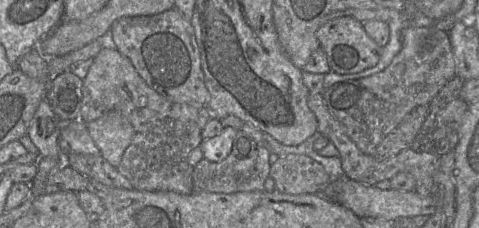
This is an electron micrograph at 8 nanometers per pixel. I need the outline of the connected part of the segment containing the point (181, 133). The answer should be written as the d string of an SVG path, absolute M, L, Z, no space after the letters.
M102 48L83 79L81 120L88 123L111 111L120 112L134 129L134 137L117 167L118 172L132 184L134 189L172 191L183 195L189 195L195 191L192 178L193 167L188 164L187 158L203 140L201 131L211 118L207 106L169 101L148 86L127 57L116 49Z

